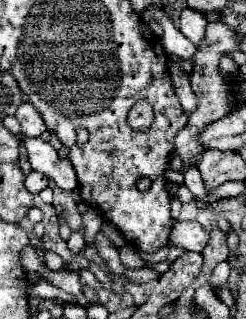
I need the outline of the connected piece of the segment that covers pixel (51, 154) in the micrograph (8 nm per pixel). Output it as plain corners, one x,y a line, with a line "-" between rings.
21,137
19,141
25,145
25,153
33,171
39,171
49,179
53,179
59,189
65,189
65,191
77,189
77,177
75,177
73,165
67,159
59,159
57,151
47,141
39,137
37,139

